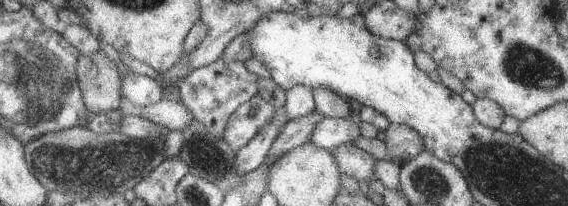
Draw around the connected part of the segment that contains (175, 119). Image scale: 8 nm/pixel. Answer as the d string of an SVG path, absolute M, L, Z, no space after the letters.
M122 98L119 109L124 114L134 114L157 124L168 126L172 130L182 130L195 118L184 103L173 102L168 98L157 104L139 106L128 98Z

